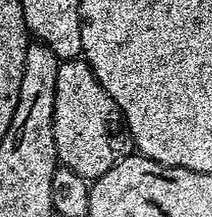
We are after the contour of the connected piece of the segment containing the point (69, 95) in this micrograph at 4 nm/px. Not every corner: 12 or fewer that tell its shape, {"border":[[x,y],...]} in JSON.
{"border":[[83,58],[54,85],[57,161],[89,182],[133,151]]}

